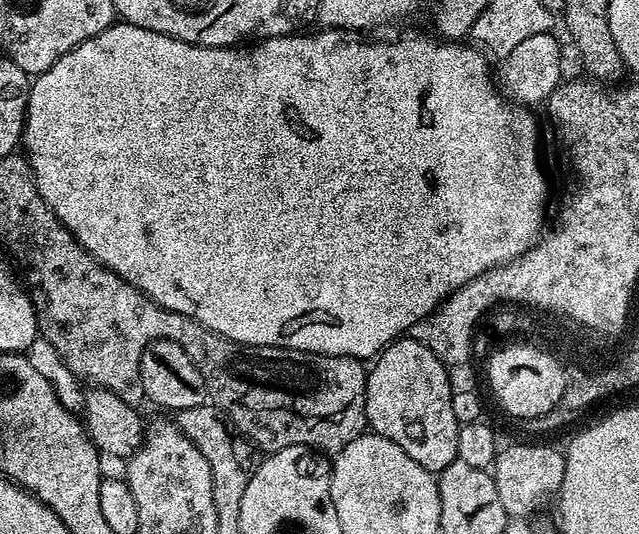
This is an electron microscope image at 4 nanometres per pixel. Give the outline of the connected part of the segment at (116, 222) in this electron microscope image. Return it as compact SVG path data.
M116 21L116 22L114 22L114 23L112 23L112 25L111 25L111 27L110 27L110 28L109 28L109 29L105 29L105 30L104 30L104 31L102 31L102 32L101 32L101 33L97 33L97 37L89 37L89 41L85 41L85 42L84 42L84 43L82 43L82 44L81 44L81 45L77 45L77 46L76 46L76 47L74 47L74 48L73 48L73 50L72 50L72 51L70 51L70 52L69 52L69 53L65 53L65 57L61 57L61 58L60 58L60 59L58 59L58 60L57 60L57 61L53 61L53 65L49 65L49 69L45 69L45 73L41 73L41 74L40 74L40 75L37 75L37 76L34 76L34 78L32 78L32 79L31 79L31 80L30 80L30 84L31 84L31 92L30 92L30 93L29 93L29 94L28 94L28 95L27 95L27 116L26 116L26 117L25 117L25 121L24 121L24 122L23 122L23 137L22 137L22 140L21 140L21 147L22 147L22 150L23 150L23 151L24 151L24 152L25 152L25 158L26 158L26 161L27 161L27 163L28 163L28 165L30 165L30 167L31 167L31 176L32 176L32 177L33 177L33 178L34 178L34 179L35 179L35 184L36 184L36 185L37 185L37 189L38 189L38 190L39 190L39 192L40 192L40 193L41 193L41 197L42 197L42 198L43 198L43 200L44 200L44 201L45 201L45 202L47 202L47 204L48 204L48 205L49 205L49 209L50 209L50 210L51 210L51 211L52 211L52 212L53 212L53 213L54 213L54 215L56 215L56 216L57 216L57 218L58 218L58 219L60 219L60 221L62 221L62 222L63 222L63 224L64 224L64 225L65 225L65 226L66 226L66 227L67 227L67 228L68 228L68 229L69 229L69 233L70 233L70 234L71 234L71 235L72 235L72 237L73 237L73 238L75 238L75 240L76 240L76 241L77 241L77 242L78 242L78 243L79 243L79 244L80 244L80 245L82 245L82 246L83 246L83 248L85 248L85 250L87 250L87 251L88 251L88 252L89 252L89 253L90 253L90 254L91 254L91 255L92 255L92 256L93 256L93 258L95 258L95 260L97 260L97 262L99 262L99 264L100 264L100 265L102 265L102 267L108 267L108 268L109 268L109 270L111 270L111 271L112 271L112 272L113 272L113 273L117 273L117 274L118 274L118 275L119 275L119 276L121 276L121 278L123 278L123 280L125 280L125 282L127 282L127 283L132 283L132 285L134 285L134 286L135 286L135 288L137 288L137 290L139 290L139 291L143 291L143 292L145 292L145 294L146 294L146 295L147 295L147 296L148 296L148 297L149 297L149 298L150 298L150 299L151 299L151 300L152 300L152 301L153 301L153 302L155 302L155 303L156 303L156 304L157 304L157 305L161 305L161 306L162 306L162 307L164 307L164 308L165 308L165 309L169 309L169 310L170 310L170 311L172 311L172 312L173 312L173 313L181 313L181 314L182 314L182 315L184 315L184 316L185 316L185 317L189 317L189 318L190 318L190 319L192 319L192 320L193 320L193 321L197 321L197 322L198 322L198 323L200 323L200 324L201 324L201 325L205 325L205 326L206 326L206 327L207 327L207 328L208 328L208 329L210 329L210 331L212 331L212 332L213 332L213 333L217 333L217 334L218 334L218 335L220 335L220 336L221 336L221 337L225 337L225 338L226 338L226 339L228 339L228 340L229 340L229 341L237 341L237 342L238 342L238 343L242 343L242 344L243 344L243 346L245 346L245 347L287 347L287 348L288 348L288 349L289 349L289 350L291 350L291 351L308 351L308 353L317 353L317 354L318 354L318 355L348 355L348 356L349 356L349 357L353 357L353 358L354 358L354 359L361 359L361 360L364 360L364 361L371 361L371 360L374 360L374 358L375 358L375 356L376 356L376 355L378 355L378 354L379 354L379 352L380 352L380 351L382 351L382 350L383 350L383 348L385 348L385 347L387 347L387 346L388 346L388 345L389 345L389 344L390 344L390 343L393 343L393 342L395 342L395 340L396 340L396 339L398 339L398 338L400 338L400 337L403 337L403 336L406 336L406 335L407 335L407 334L408 334L408 332L410 332L410 329L411 329L411 327L412 327L412 326L413 326L413 325L417 325L417 324L418 324L418 323L419 323L419 322L421 322L421 320L423 320L423 319L426 319L426 318L427 318L427 316L428 316L428 315L434 315L434 314L435 314L435 312L436 312L436 310L437 310L437 308L438 308L438 307L439 307L439 306L440 306L440 304L442 304L442 303L439 303L439 302L441 302L441 301L442 301L442 299L447 299L447 298L449 298L449 297L450 297L450 295L451 295L451 294L453 294L453 293L454 293L454 291L455 291L455 290L457 290L457 289L458 289L458 287L463 287L463 286L465 286L465 285L466 285L466 283L467 283L467 286L468 286L468 285L471 285L471 284L474 284L474 282L475 282L475 280L476 280L476 279L478 279L478 278L479 278L479 276L480 276L480 275L482 275L482 274L484 274L484 273L487 273L487 272L490 272L490 271L491 271L491 270L492 270L492 269L498 269L498 268L500 268L500 267L502 267L502 266L503 266L503 264L504 264L504 263L511 263L511 262L512 262L512 261L514 261L514 260L515 260L515 259L519 259L519 258L521 258L521 256L523 256L523 254L525 254L525 252L526 252L526 251L527 251L527 250L528 250L528 249L530 249L530 248L531 248L531 247L534 247L534 246L535 246L535 244L536 244L536 243L538 243L538 242L539 242L539 240L540 240L540 238L541 238L541 236L542 236L542 235L543 235L543 234L544 234L544 231L545 231L545 223L544 223L544 227L543 227L543 214L545 214L545 213L546 213L546 211L547 211L547 175L546 175L546 173L545 173L545 172L543 172L543 167L542 167L542 165L541 165L541 164L539 164L539 123L538 123L538 121L537 121L537 120L535 120L535 115L534 115L534 113L533 113L533 112L531 112L531 111L534 111L534 110L531 110L531 109L528 109L528 108L527 108L527 107L526 107L526 106L523 106L523 105L516 105L516 104L515 104L515 103L514 103L514 102L512 102L512 100L511 100L511 99L510 99L510 98L507 98L507 97L505 97L505 95L504 95L504 92L503 92L503 91L502 91L502 90L500 90L500 88L499 88L499 87L498 87L498 86L497 86L497 79L496 79L496 76L495 76L495 75L494 75L494 74L493 74L493 71L492 71L492 68L491 68L491 71L490 71L490 69L489 69L489 68L487 68L487 63L489 63L489 59L488 59L488 56L487 56L487 55L486 55L486 54L484 54L484 52L483 52L483 51L482 51L482 50L480 50L480 48L479 48L479 47L478 47L478 46L475 46L475 45L472 45L472 44L471 44L471 43L470 43L470 42L467 42L467 41L444 41L444 40L443 40L443 39L442 39L442 38L439 38L439 37L436 37L436 36L435 36L435 35L434 35L434 34L431 34L431 35L432 35L432 36L431 36L431 35L403 35L403 36L401 36L401 37L400 37L400 39L391 39L391 40L389 40L389 41L388 41L388 43L362 43L362 41L361 41L361 40L359 40L359 39L362 39L362 38L360 38L360 36L359 36L359 35L358 35L358 34L355 34L355 33L352 33L352 32L349 32L349 31L344 31L344 30L342 30L342 29L318 29L318 30L319 30L319 31L315 31L315 32L313 32L313 33L312 33L312 35L303 35L303 34L307 34L307 33L296 33L296 34L294 34L294 35L278 35L278 36L277 36L277 37L273 37L273 38L272 38L272 39L260 39L260 40L258 40L258 42L256 42L256 43L255 43L255 44L254 44L254 45L236 45L236 46L233 46L233 47L194 47L194 45L193 45L193 44L191 44L191 43L186 43L186 42L185 42L185 41L181 41L181 40L180 40L180 39L174 39L174 37L172 37L172 36L171 36L171 35L162 35L162 34L161 34L161 33L153 33L153 32L152 32L152 31L150 31L150 30L149 30L149 29L141 29L141 28L140 28L140 27L138 27L138 26L137 26L137 25L133 25L133 24L132 24L132 23L124 23L124 22L122 22L122 21Z

